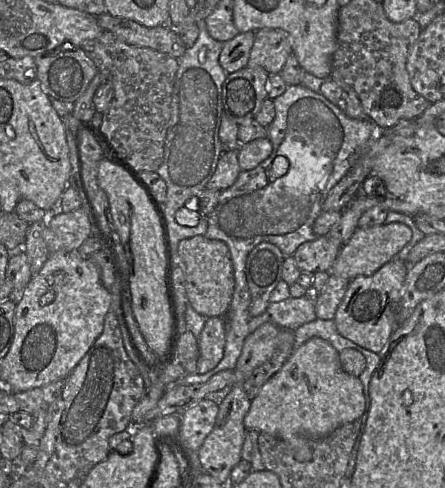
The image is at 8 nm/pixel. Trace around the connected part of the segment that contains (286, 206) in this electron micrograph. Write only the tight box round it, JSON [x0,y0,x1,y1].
[178,72,378,384]

